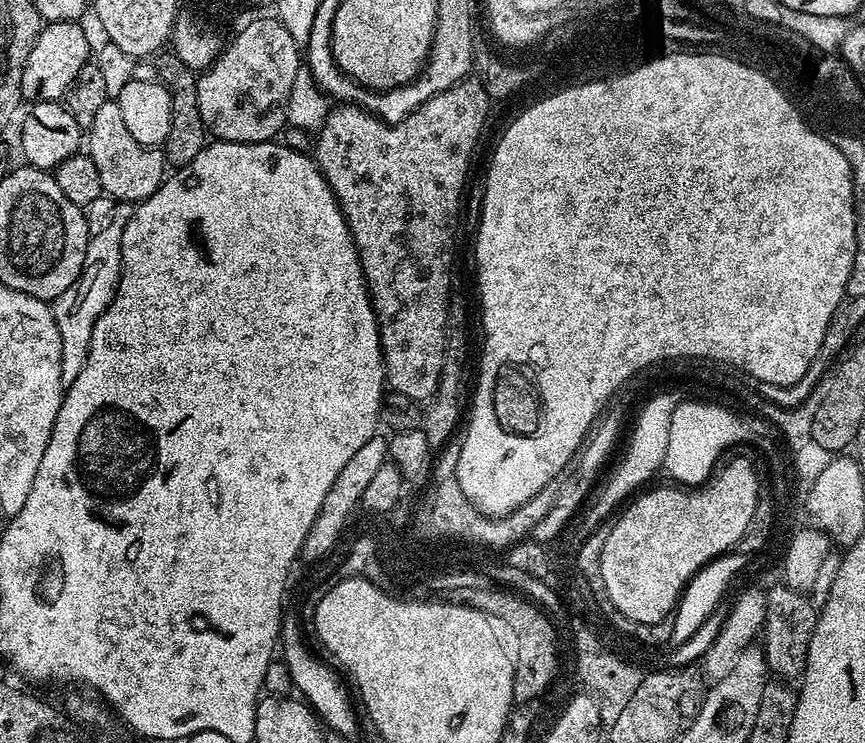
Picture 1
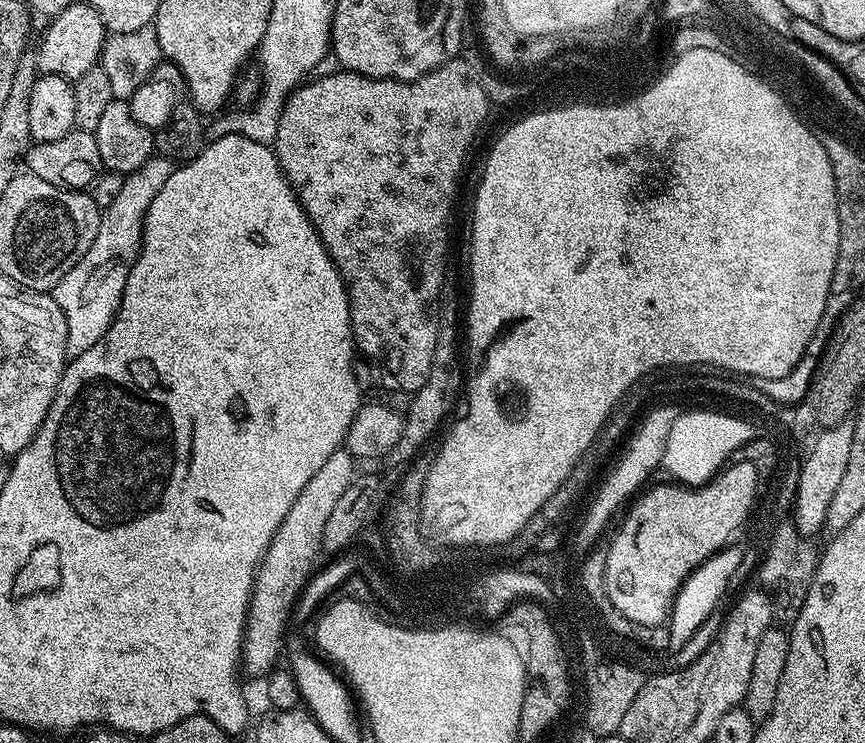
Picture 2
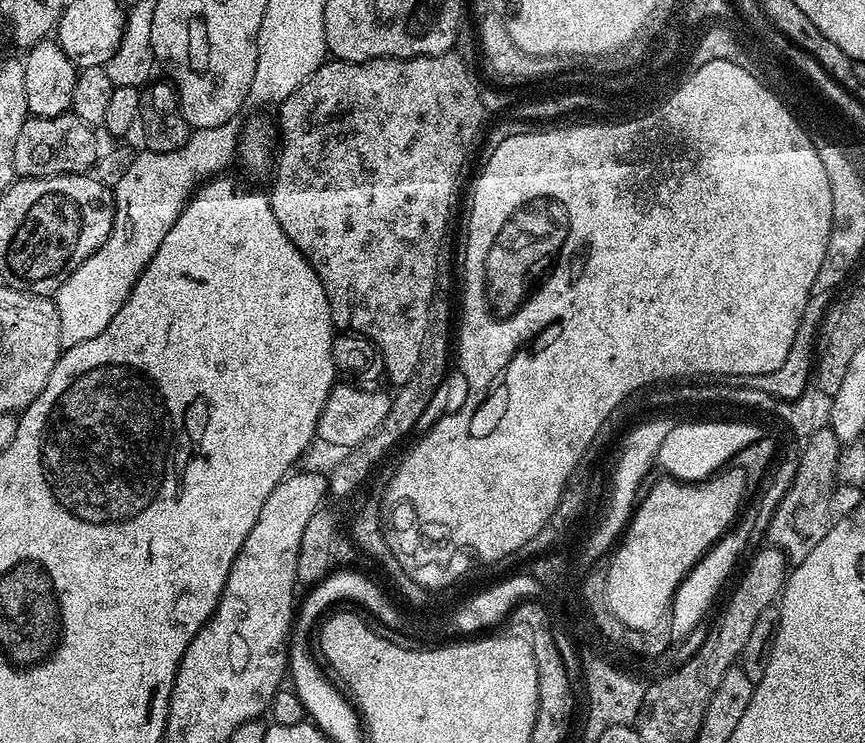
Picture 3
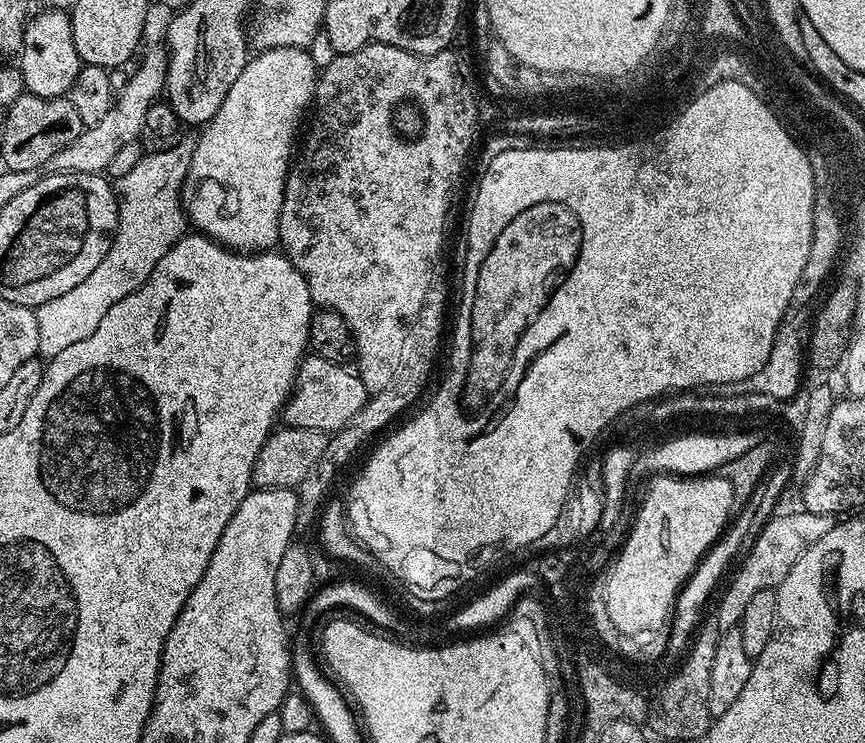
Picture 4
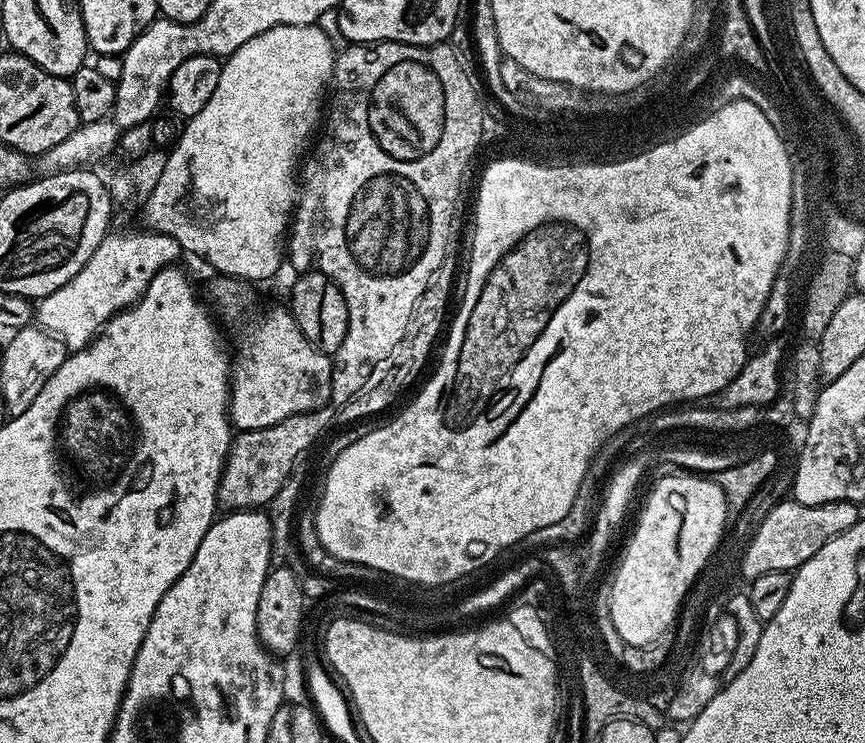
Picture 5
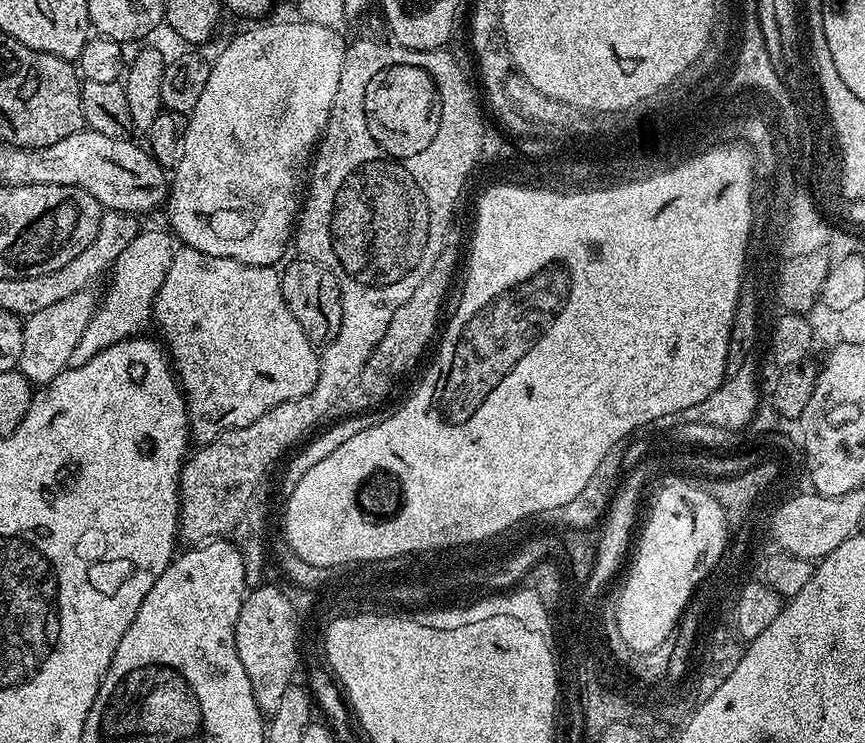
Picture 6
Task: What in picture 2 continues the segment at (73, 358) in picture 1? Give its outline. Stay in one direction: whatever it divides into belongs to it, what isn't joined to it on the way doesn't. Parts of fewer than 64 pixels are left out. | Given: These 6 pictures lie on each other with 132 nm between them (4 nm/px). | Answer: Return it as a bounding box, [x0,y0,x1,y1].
[54,154,173,357]

